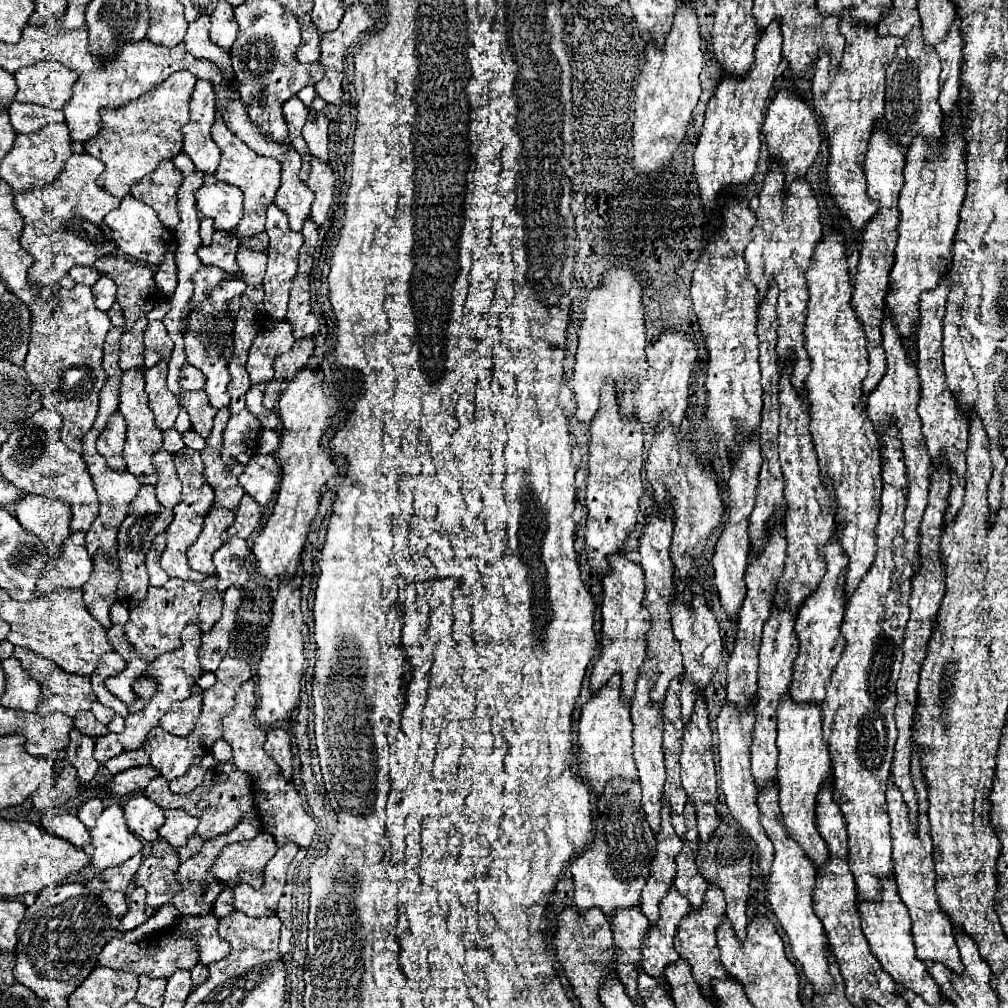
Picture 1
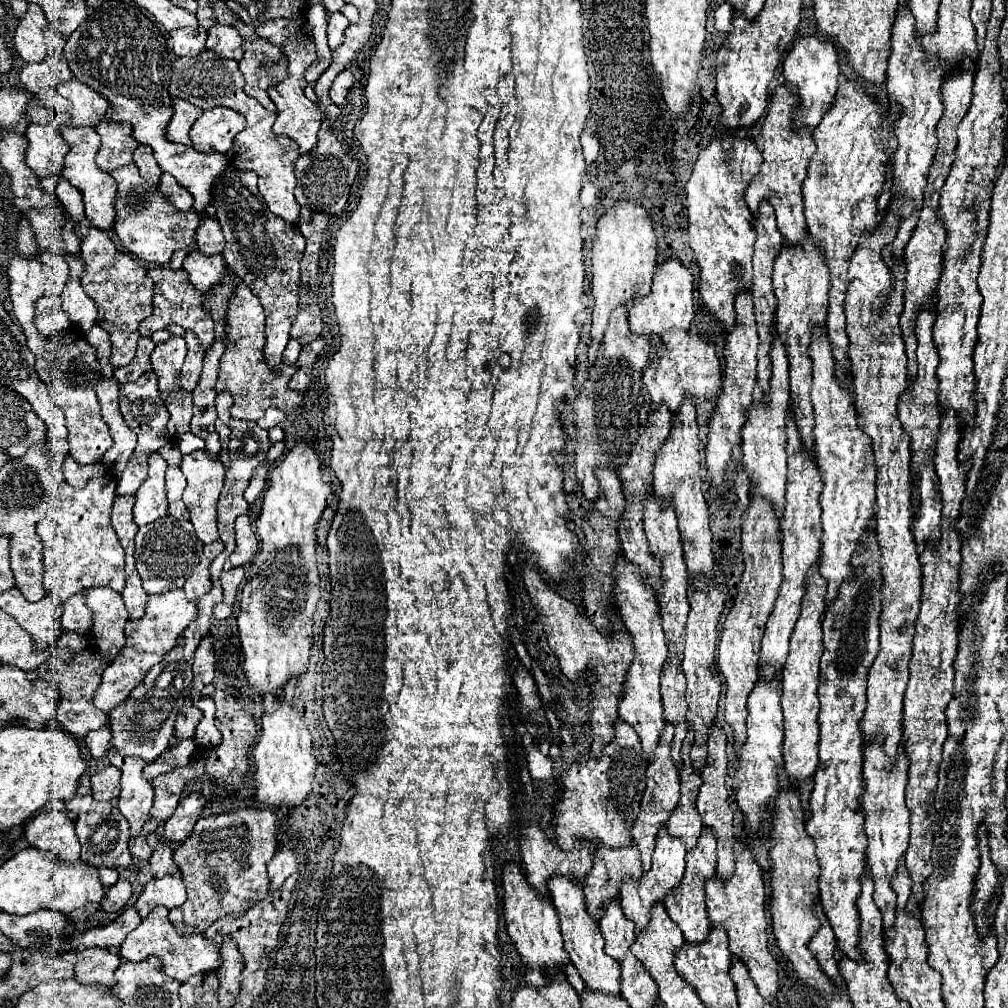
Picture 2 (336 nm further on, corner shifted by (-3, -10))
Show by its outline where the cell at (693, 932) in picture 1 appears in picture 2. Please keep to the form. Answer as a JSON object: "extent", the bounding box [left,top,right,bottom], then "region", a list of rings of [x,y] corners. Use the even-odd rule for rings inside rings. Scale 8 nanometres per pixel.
{"extent":[665,829,717,943],"region":[[[703,829],[701,837],[697,839],[697,849],[687,851],[685,857],[685,877],[681,879],[681,885],[677,889],[673,889],[673,893],[669,893],[669,897],[665,897],[665,907],[669,917],[681,927],[685,941],[689,943],[699,943],[705,941],[707,933],[709,933],[709,919],[707,919],[707,909],[705,909],[705,881],[713,875],[717,859],[715,859],[715,843],[717,839],[713,837],[713,829]]]}

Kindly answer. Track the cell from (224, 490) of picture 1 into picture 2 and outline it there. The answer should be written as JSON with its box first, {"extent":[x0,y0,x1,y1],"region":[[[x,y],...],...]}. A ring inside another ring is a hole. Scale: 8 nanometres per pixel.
{"extent":[181,451,225,545],"region":[[[195,451],[191,455],[185,455],[183,461],[181,461],[181,471],[185,471],[185,477],[187,477],[187,487],[185,487],[185,493],[183,493],[183,501],[191,513],[189,521],[193,523],[195,527],[195,533],[197,537],[207,545],[207,543],[213,543],[219,539],[219,531],[217,531],[217,499],[219,499],[219,493],[221,493],[221,487],[223,487],[223,477],[225,477],[225,469],[223,469],[223,463],[217,459],[209,459],[207,453],[203,451]]]}

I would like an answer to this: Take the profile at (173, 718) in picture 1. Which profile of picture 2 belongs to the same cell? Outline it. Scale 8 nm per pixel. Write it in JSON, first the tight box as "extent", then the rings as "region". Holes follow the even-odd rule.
{"extent":[193,633,215,701],"region":[[[207,633],[193,657],[193,701],[199,701],[199,693],[201,689],[213,681],[215,675],[215,655],[213,655],[213,637],[211,633]]]}

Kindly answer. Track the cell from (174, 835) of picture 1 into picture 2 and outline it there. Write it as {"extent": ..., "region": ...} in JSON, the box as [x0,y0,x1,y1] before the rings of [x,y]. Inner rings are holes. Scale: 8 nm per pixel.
{"extent":[163,793,205,841],"region":[[[201,793],[185,795],[179,801],[173,817],[165,821],[165,827],[163,827],[165,837],[169,841],[183,841],[183,839],[187,839],[191,835],[197,819],[199,819],[203,807],[205,807],[205,799],[203,799]]]}

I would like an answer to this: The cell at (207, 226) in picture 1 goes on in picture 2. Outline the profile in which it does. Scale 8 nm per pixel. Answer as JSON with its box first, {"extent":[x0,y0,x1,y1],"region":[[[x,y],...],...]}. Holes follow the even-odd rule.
{"extent":[197,215,225,255],"region":[[[207,215],[201,219],[201,225],[197,227],[197,247],[205,255],[215,255],[225,249],[225,237],[217,219]]]}

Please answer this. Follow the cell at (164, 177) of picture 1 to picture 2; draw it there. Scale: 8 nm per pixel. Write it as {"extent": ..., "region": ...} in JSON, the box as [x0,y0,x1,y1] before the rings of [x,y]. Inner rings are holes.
{"extent":[133,145,163,185],"region":[[[139,145],[139,147],[135,149],[135,153],[133,153],[133,163],[139,167],[141,175],[143,175],[151,185],[157,185],[157,183],[159,183],[159,177],[161,177],[163,171],[159,169],[159,165],[157,165],[157,161],[155,161],[155,157],[153,157],[151,147]]]}

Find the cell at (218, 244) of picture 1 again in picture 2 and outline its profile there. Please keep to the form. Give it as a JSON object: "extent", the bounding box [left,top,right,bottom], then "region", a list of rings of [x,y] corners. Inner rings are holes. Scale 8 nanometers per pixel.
{"extent":[183,249,225,291],"region":[[[195,249],[187,255],[183,269],[189,273],[191,285],[195,285],[197,291],[205,291],[225,277],[225,259],[221,253],[207,257]]]}

